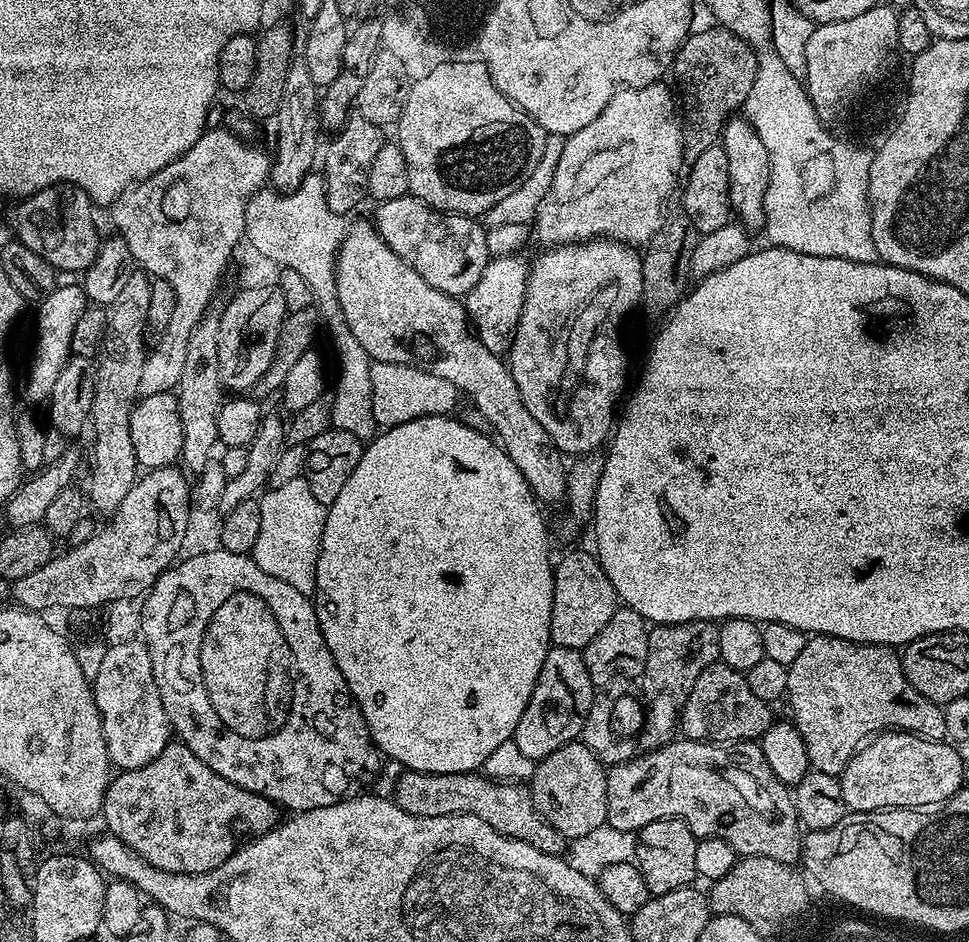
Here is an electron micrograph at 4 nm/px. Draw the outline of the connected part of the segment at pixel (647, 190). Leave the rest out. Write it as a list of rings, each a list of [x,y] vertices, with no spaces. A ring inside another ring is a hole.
[[[664,82],[641,88],[622,88],[610,98],[602,114],[598,114],[590,126],[582,126],[582,130],[567,137],[554,171],[554,180],[534,219],[536,236],[544,246],[579,244],[597,238],[619,240],[629,246],[648,245],[666,211],[664,203],[671,198],[675,188],[677,191],[684,164],[682,116],[678,111],[677,97],[669,88]]]

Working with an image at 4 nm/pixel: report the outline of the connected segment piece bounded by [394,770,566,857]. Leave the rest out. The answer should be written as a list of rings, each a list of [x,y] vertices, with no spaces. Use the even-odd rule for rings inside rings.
[[[404,770],[398,778],[394,793],[396,804],[415,816],[459,816],[470,814],[482,818],[486,826],[494,826],[498,834],[526,842],[542,854],[563,857],[566,852],[566,838],[538,810],[532,801],[532,793],[520,782],[497,782],[487,775],[475,772],[454,774],[430,774]]]

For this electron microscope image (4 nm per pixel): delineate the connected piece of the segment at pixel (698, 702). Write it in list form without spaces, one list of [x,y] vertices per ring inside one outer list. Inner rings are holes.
[[[723,662],[710,665],[694,682],[688,700],[679,712],[679,731],[689,740],[721,746],[729,742],[756,742],[774,723],[770,704],[750,690],[745,673],[736,672]]]

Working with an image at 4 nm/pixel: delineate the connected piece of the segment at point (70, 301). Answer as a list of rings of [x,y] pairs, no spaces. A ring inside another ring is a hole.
[[[61,283],[49,296],[39,301],[40,313],[36,316],[36,349],[32,352],[32,365],[28,368],[28,381],[24,384],[24,396],[28,400],[47,401],[54,390],[54,382],[58,382],[58,374],[62,366],[66,366],[69,356],[73,355],[72,339],[76,336],[76,327],[80,324],[80,315],[84,312],[86,297],[83,287],[79,283]]]

